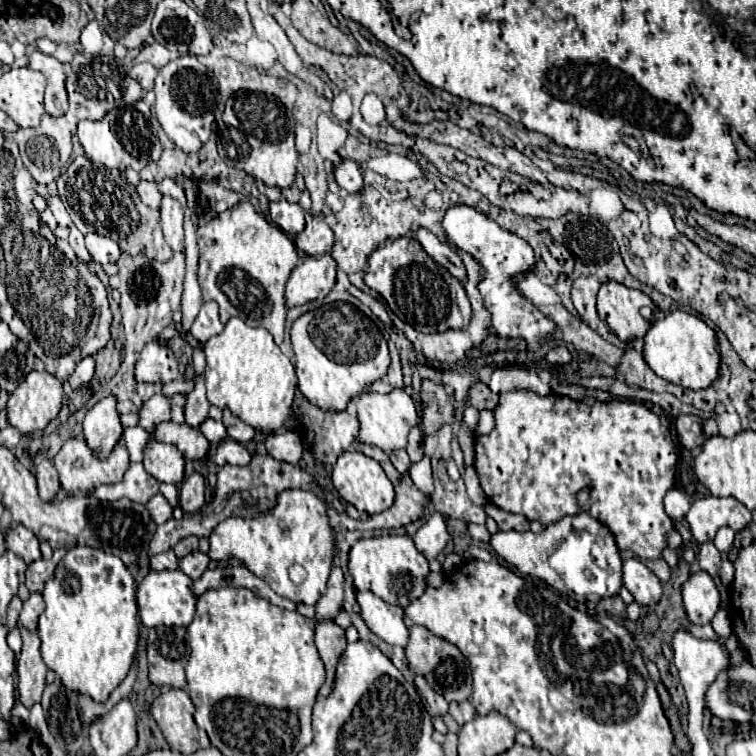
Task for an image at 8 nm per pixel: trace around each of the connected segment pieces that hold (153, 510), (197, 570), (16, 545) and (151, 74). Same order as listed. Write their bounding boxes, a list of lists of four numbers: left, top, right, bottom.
[[147,493,173,525],[179,551,209,579],[5,523,41,563],[129,63,157,91]]

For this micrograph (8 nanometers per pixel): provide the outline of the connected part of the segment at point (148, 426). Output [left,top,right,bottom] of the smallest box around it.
[139,395,171,433]

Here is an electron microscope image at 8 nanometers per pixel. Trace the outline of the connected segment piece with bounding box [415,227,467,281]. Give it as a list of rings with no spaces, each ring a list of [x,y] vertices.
[[[419,227],[415,231],[415,239],[421,243],[421,247],[427,251],[427,255],[431,259],[435,259],[439,265],[443,265],[453,277],[457,277],[459,281],[463,281],[467,277],[465,267],[463,267],[461,259],[455,255],[455,251],[447,243],[441,243],[431,231]]]

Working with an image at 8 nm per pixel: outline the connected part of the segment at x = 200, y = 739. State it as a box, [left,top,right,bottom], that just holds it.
[151,689,211,753]

